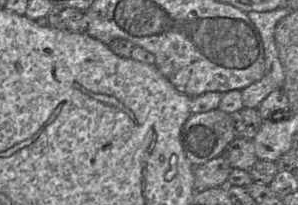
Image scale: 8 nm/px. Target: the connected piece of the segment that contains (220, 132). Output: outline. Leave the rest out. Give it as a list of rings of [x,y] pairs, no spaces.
[[[220,109],[191,114],[181,129],[181,142],[186,157],[193,166],[200,166],[223,154],[226,147],[237,137],[231,114]]]

